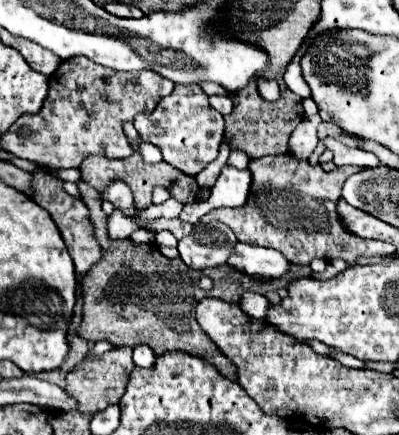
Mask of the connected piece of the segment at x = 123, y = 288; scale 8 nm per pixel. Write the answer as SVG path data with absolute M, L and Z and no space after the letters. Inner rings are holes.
M84 180L76 182L80 200L88 206L94 238L102 248L102 258L82 278L82 324L76 334L88 342L108 340L114 346L150 346L156 356L168 350L188 352L212 362L228 380L238 382L236 366L218 352L218 346L200 330L194 318L196 304L204 298L196 280L198 272L182 260L164 258L152 244L134 246L130 240L110 240L106 236L106 214L100 208L100 196Z

